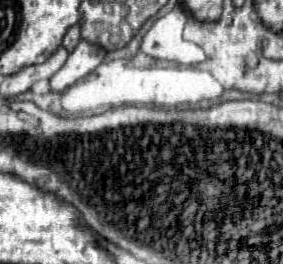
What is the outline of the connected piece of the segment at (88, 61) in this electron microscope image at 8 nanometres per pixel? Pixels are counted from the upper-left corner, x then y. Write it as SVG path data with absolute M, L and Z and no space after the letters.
M80 41L78 47L68 55L62 69L50 77L50 89L58 93L72 87L78 79L90 75L104 61L104 57L106 57L104 49L98 49L86 41Z

